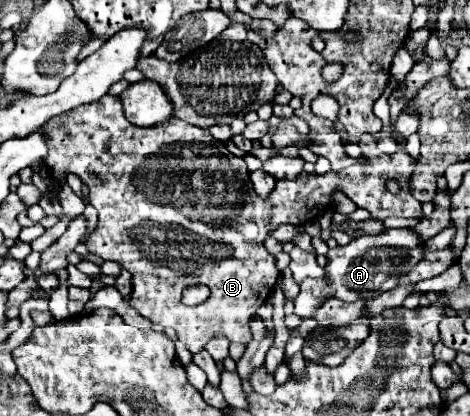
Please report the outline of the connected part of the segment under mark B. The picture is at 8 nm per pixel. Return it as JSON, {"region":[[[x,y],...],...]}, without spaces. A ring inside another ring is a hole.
{"region":[[[110,94],[94,104],[72,110],[70,120],[54,116],[46,122],[46,128],[50,128],[50,152],[42,162],[56,180],[62,180],[68,172],[80,176],[90,188],[90,204],[98,210],[98,226],[86,240],[86,248],[104,260],[116,260],[128,270],[132,274],[128,304],[156,326],[172,328],[192,354],[198,354],[214,336],[226,336],[230,342],[242,344],[252,340],[248,322],[264,300],[268,300],[280,276],[274,256],[264,246],[268,232],[276,230],[280,224],[304,226],[312,218],[318,218],[330,206],[334,192],[346,194],[356,206],[370,210],[372,218],[378,220],[388,216],[422,216],[422,204],[408,190],[414,158],[406,154],[406,140],[398,140],[398,152],[388,156],[378,152],[372,134],[362,134],[360,148],[362,154],[372,160],[372,168],[352,166],[340,172],[330,170],[322,176],[302,174],[298,180],[278,180],[266,200],[256,196],[250,184],[244,184],[240,192],[242,212],[216,222],[216,218],[204,218],[192,204],[180,204],[170,190],[166,194],[164,190],[174,188],[174,184],[162,186],[158,174],[148,174],[150,170],[144,166],[146,156],[158,156],[160,150],[180,144],[183,132],[205,133],[208,129],[186,124],[178,118],[150,128],[132,126],[122,112],[120,98]],[[390,176],[402,180],[402,192],[398,196],[386,192],[386,180]],[[168,262],[182,262],[184,266],[176,270],[168,266]],[[194,284],[210,288],[210,302],[184,306],[180,302],[182,292]]]}

